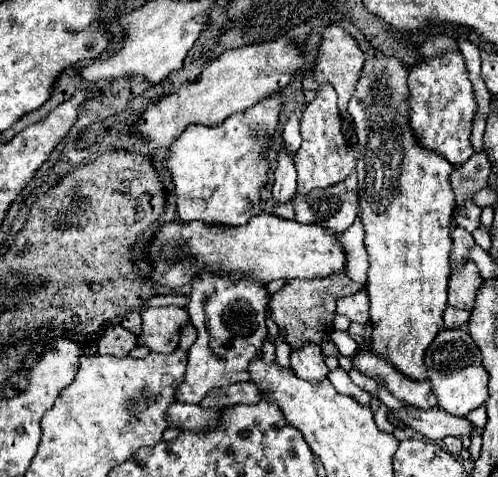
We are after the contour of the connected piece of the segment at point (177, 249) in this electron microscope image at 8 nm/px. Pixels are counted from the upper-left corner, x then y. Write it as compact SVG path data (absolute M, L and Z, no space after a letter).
M260 213L248 221L248 225L240 229L224 229L216 225L200 225L200 223L166 223L158 235L152 239L152 245L148 247L150 265L154 269L154 281L160 285L168 285L170 289L180 289L182 285L190 283L194 275L204 269L212 267L214 271L234 273L234 275L250 275L258 281L274 281L274 279L314 279L314 277L328 277L334 273L342 273L346 269L346 251L342 243L332 235L328 229L320 225L308 225L298 221L288 221L272 213Z

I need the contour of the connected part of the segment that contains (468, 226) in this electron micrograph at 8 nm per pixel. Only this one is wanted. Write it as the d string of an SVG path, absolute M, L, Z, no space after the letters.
M468 199L468 201L460 207L460 211L458 211L458 215L456 215L456 225L462 227L462 229L466 229L466 231L474 231L474 229L478 229L480 213L482 213L482 209L480 209L472 199Z

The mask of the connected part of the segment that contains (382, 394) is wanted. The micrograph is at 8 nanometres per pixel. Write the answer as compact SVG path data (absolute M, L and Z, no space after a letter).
M380 386L378 389L378 398L381 402L392 410L400 409L404 406L404 403L396 399L384 386Z

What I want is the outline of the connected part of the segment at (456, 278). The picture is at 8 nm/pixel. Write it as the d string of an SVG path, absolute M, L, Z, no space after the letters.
M468 261L468 265L464 265L464 269L460 273L452 273L450 275L448 305L472 311L474 299L476 299L476 291L478 291L480 283L482 283L482 277L478 273L476 263Z

